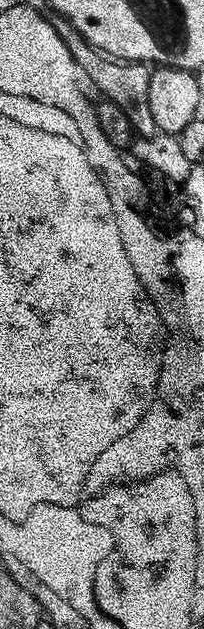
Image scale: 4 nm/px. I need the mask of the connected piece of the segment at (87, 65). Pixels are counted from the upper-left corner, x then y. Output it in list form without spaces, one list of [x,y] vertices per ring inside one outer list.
[[[64,25],[60,30],[62,38],[69,43],[69,51],[73,54],[78,67],[83,71],[88,81],[97,85],[119,109],[125,113],[125,118],[138,130],[142,139],[150,140],[158,136],[159,131],[155,124],[155,115],[151,112],[151,80],[153,70],[139,64],[124,64],[119,60],[110,60],[106,55],[84,44],[81,38],[75,36],[70,26]]]

